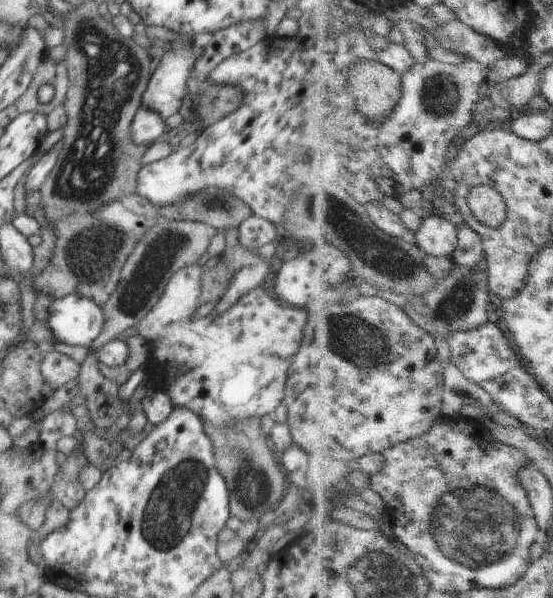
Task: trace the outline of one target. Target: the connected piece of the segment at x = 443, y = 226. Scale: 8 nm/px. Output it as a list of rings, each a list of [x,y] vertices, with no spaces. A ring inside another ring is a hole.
[[[445,216],[425,218],[414,239],[426,250],[427,255],[450,257],[458,247],[460,228]]]

